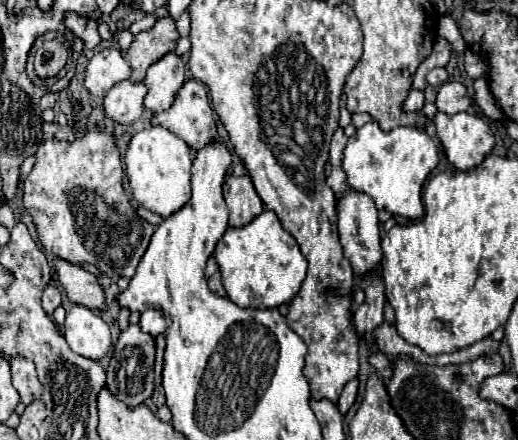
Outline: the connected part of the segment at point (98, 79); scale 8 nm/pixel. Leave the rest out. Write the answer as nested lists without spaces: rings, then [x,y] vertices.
[[[113,46],[113,48],[93,54],[93,58],[87,64],[83,84],[91,96],[103,98],[111,86],[127,80],[129,72],[131,72],[131,68],[125,62],[121,50]]]

